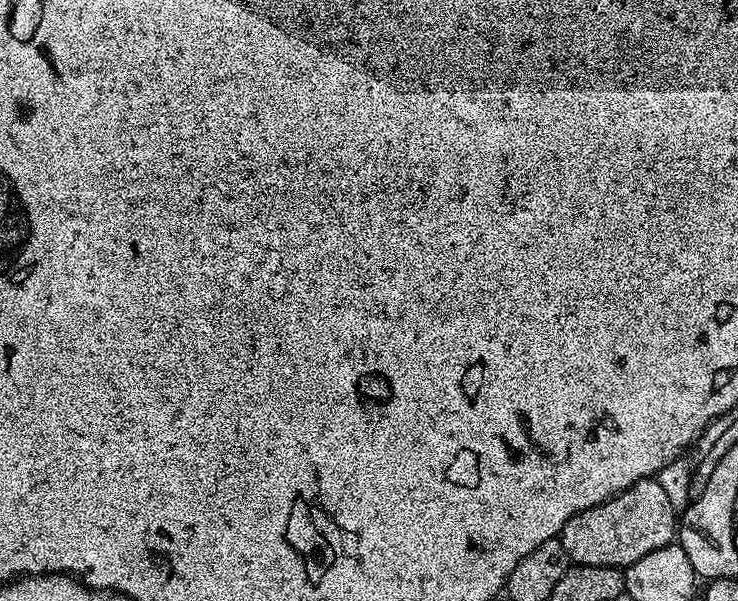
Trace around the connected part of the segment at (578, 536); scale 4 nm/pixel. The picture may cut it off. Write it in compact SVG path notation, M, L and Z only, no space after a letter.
M655 478L634 482L624 492L593 508L582 510L566 522L559 541L572 564L626 569L638 558L673 543L678 536L678 512L670 506L666 490Z

